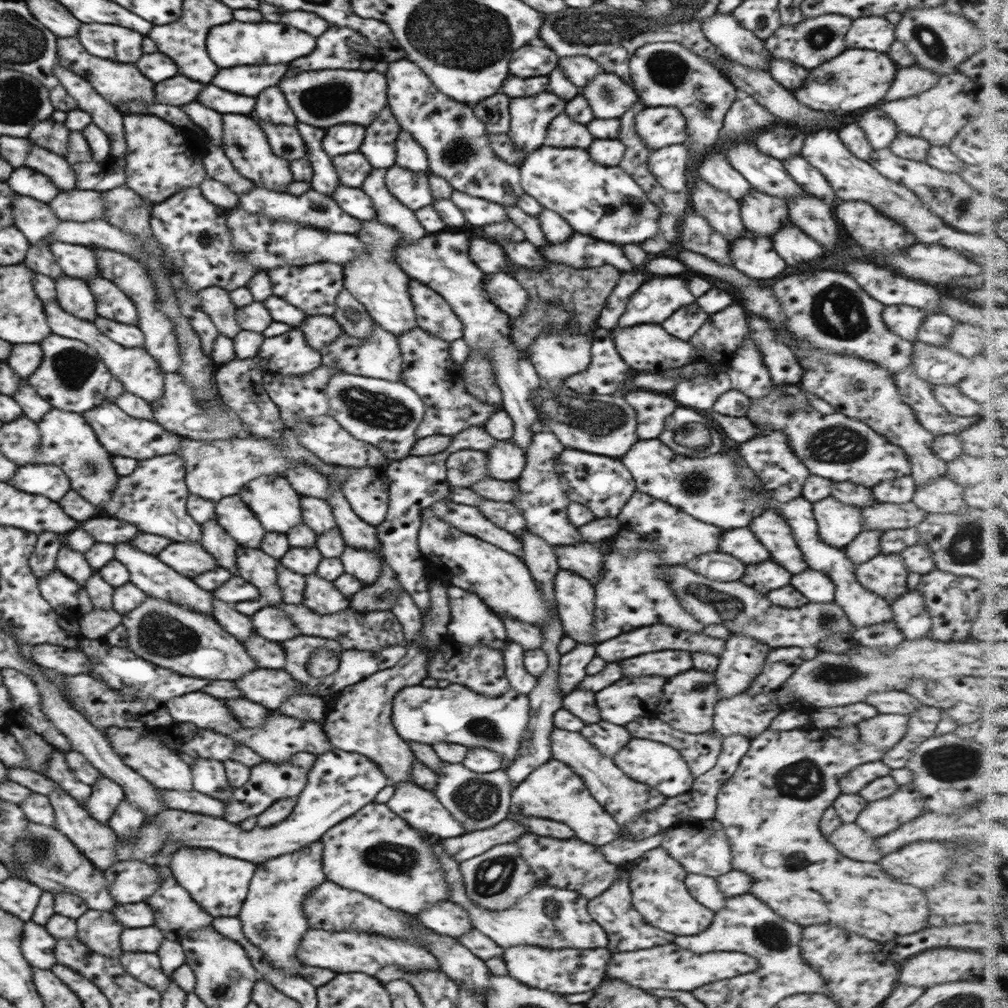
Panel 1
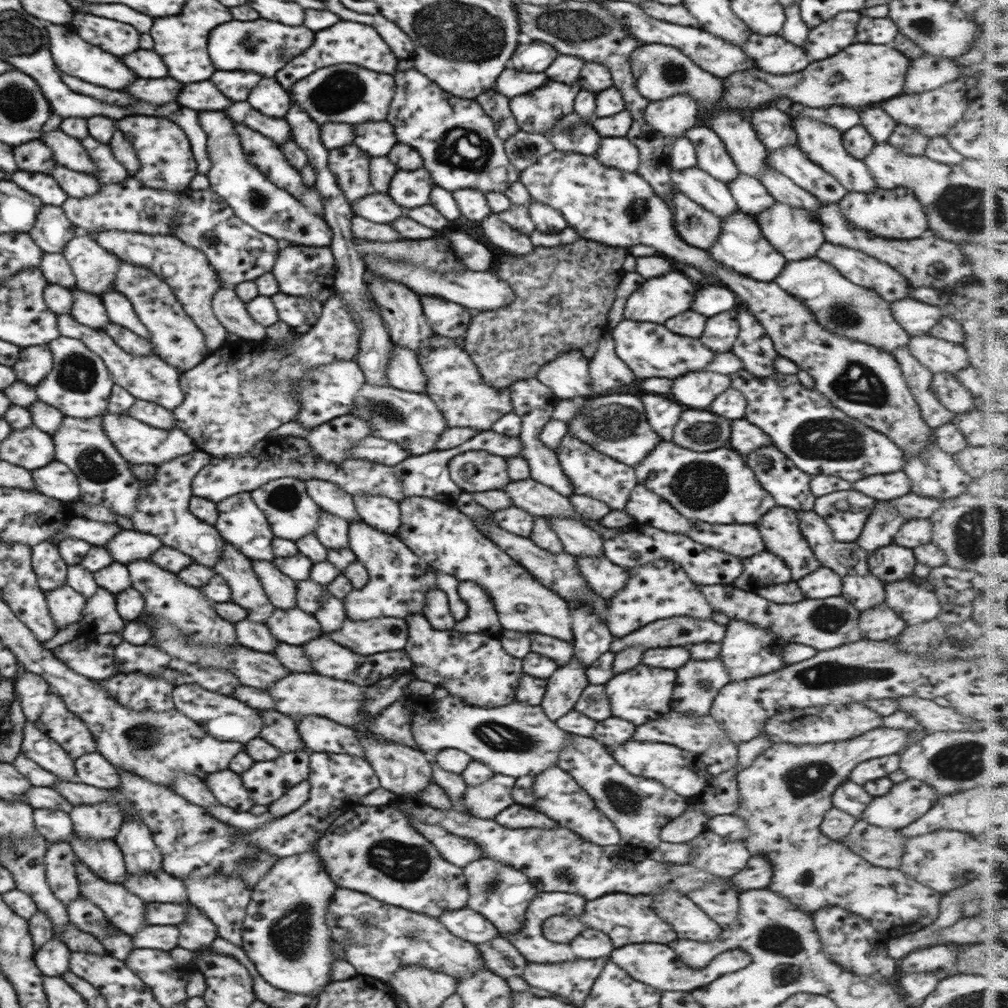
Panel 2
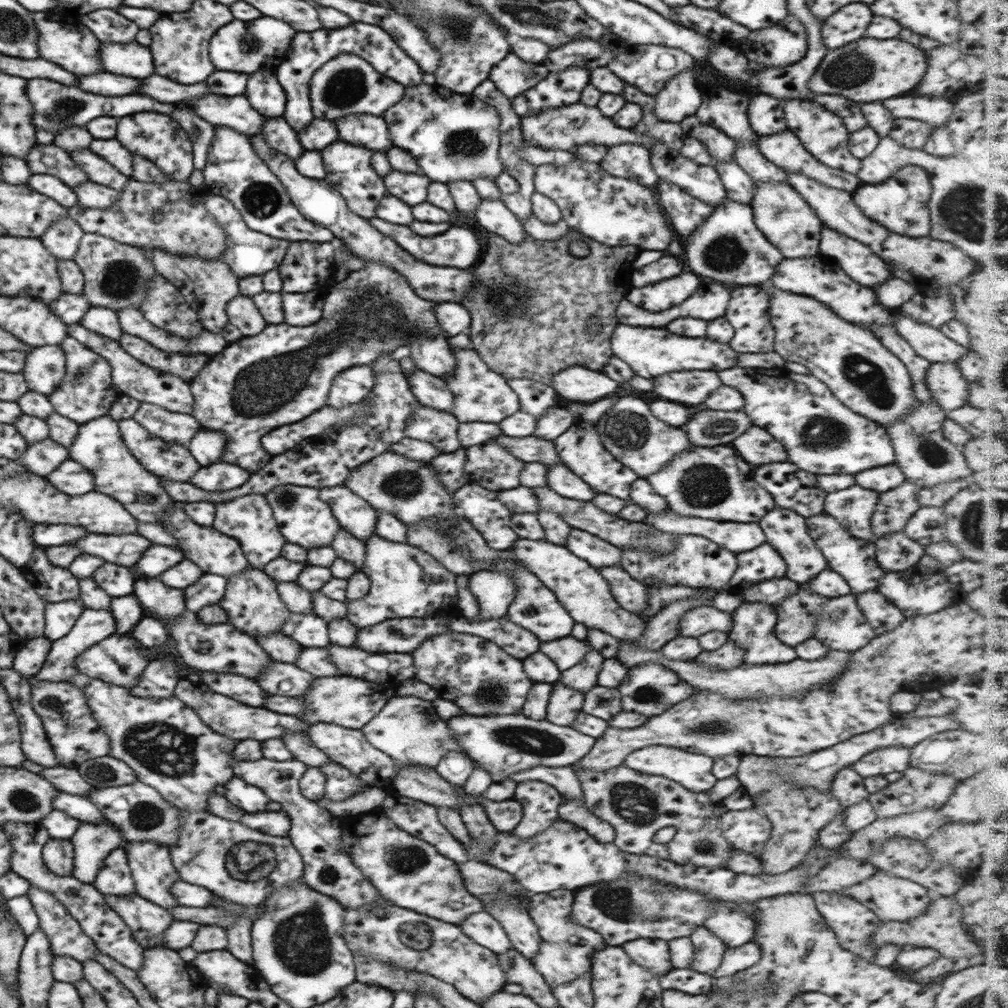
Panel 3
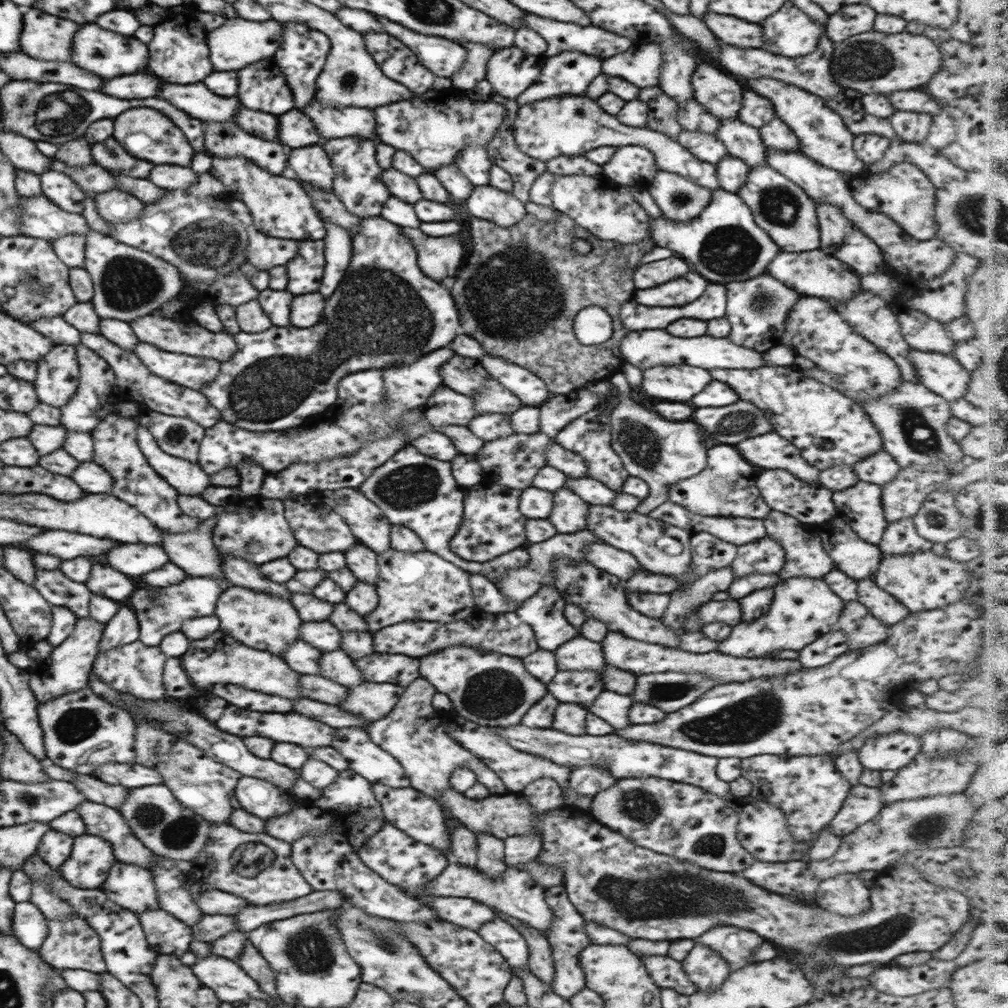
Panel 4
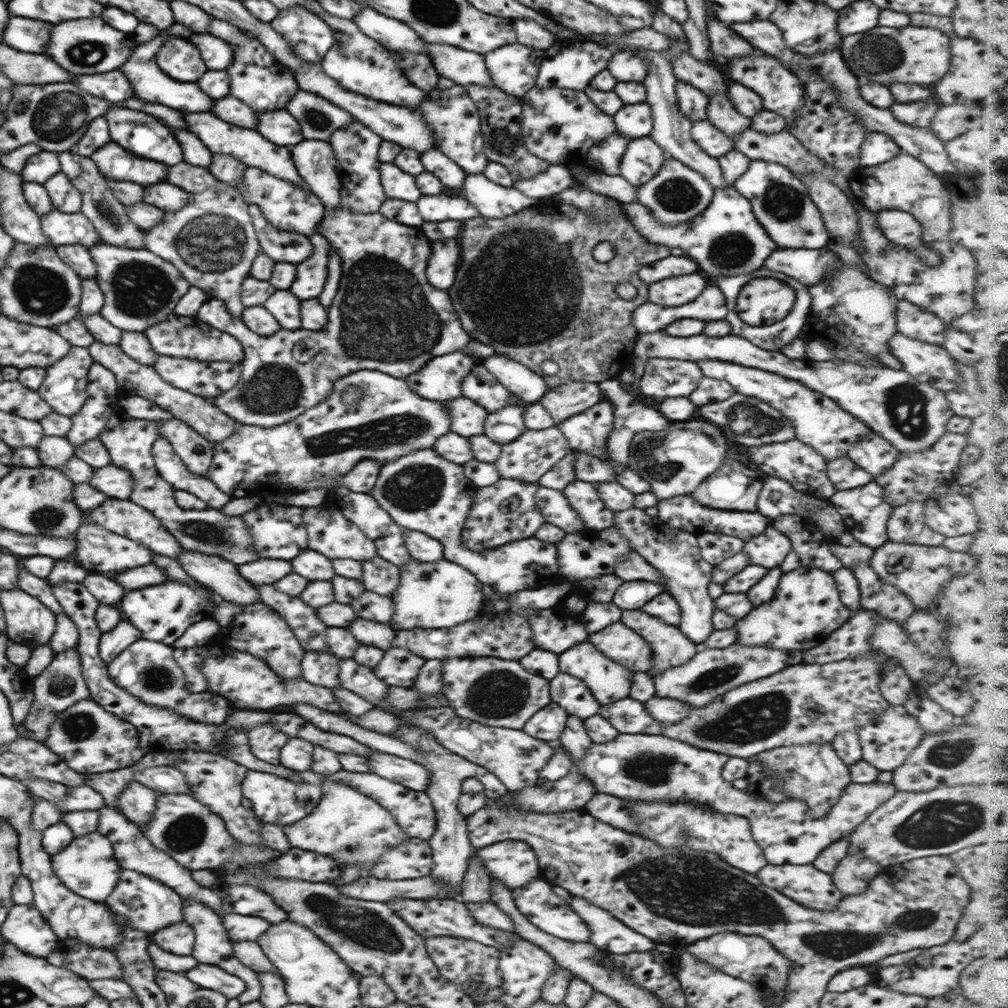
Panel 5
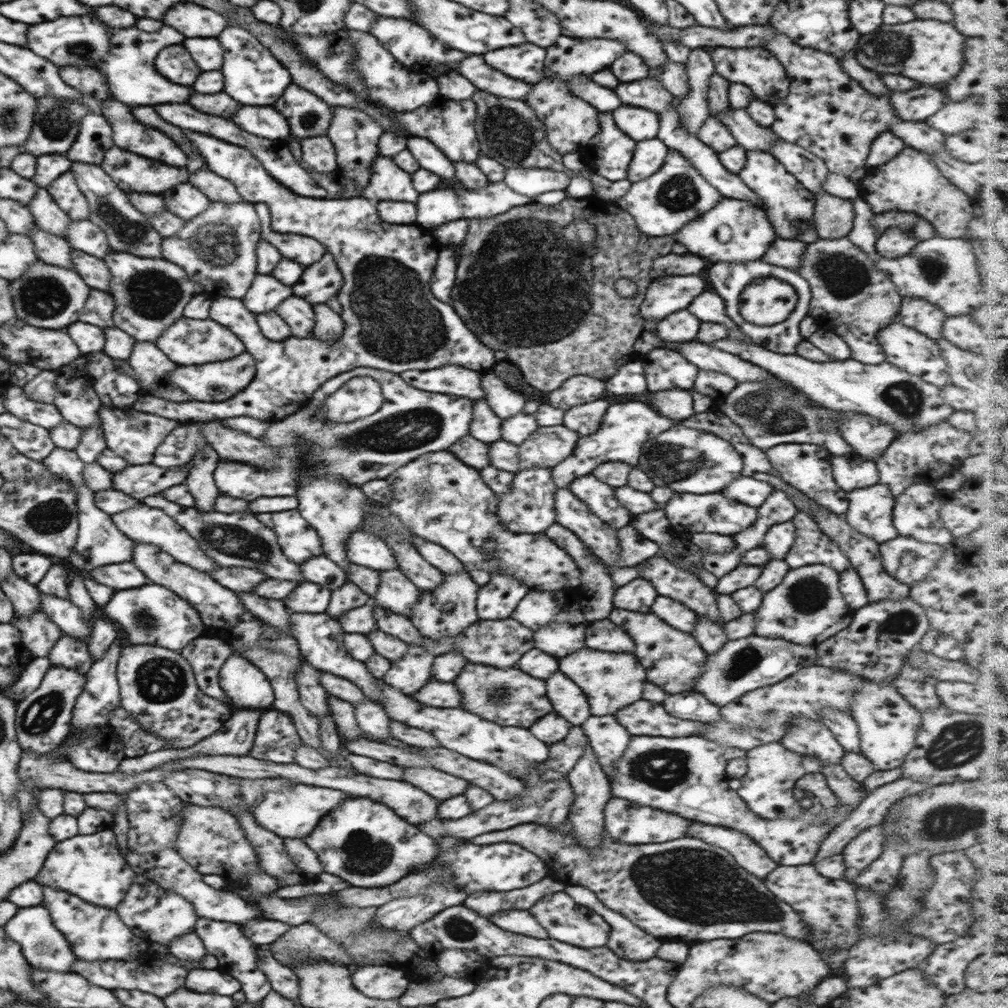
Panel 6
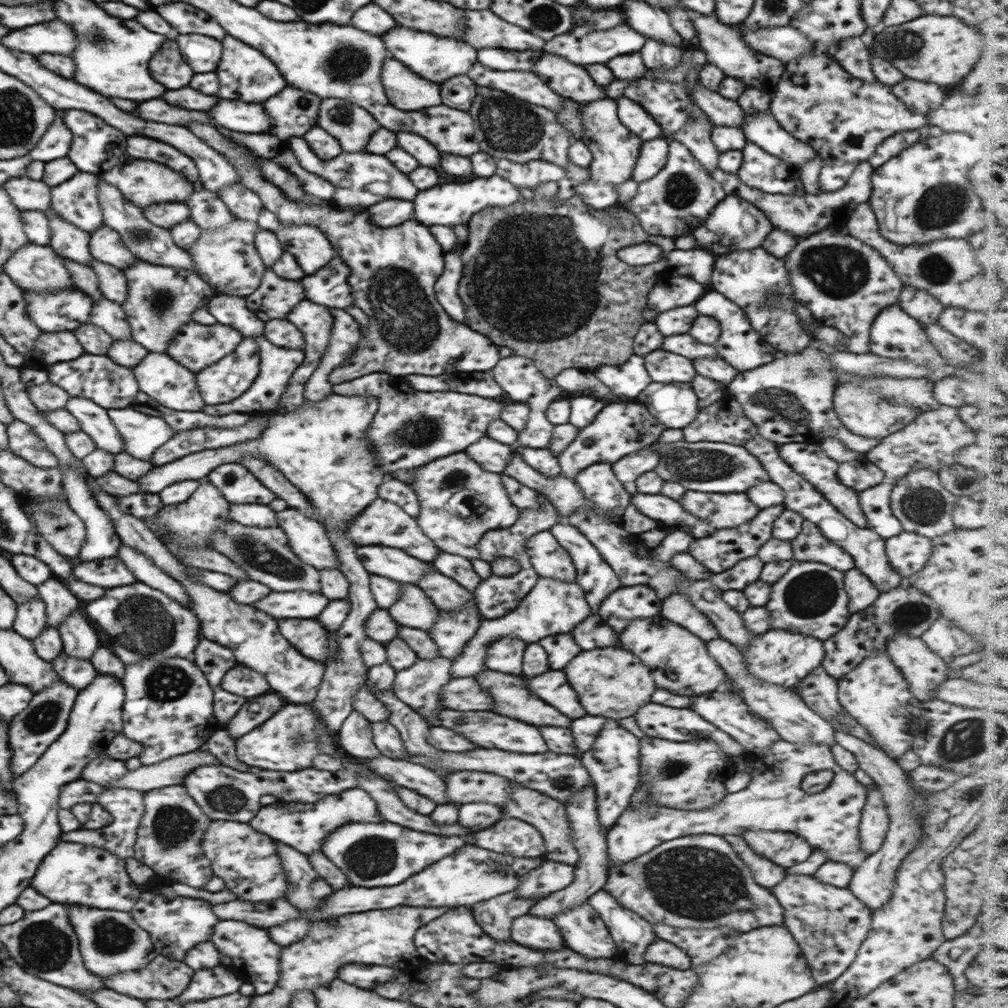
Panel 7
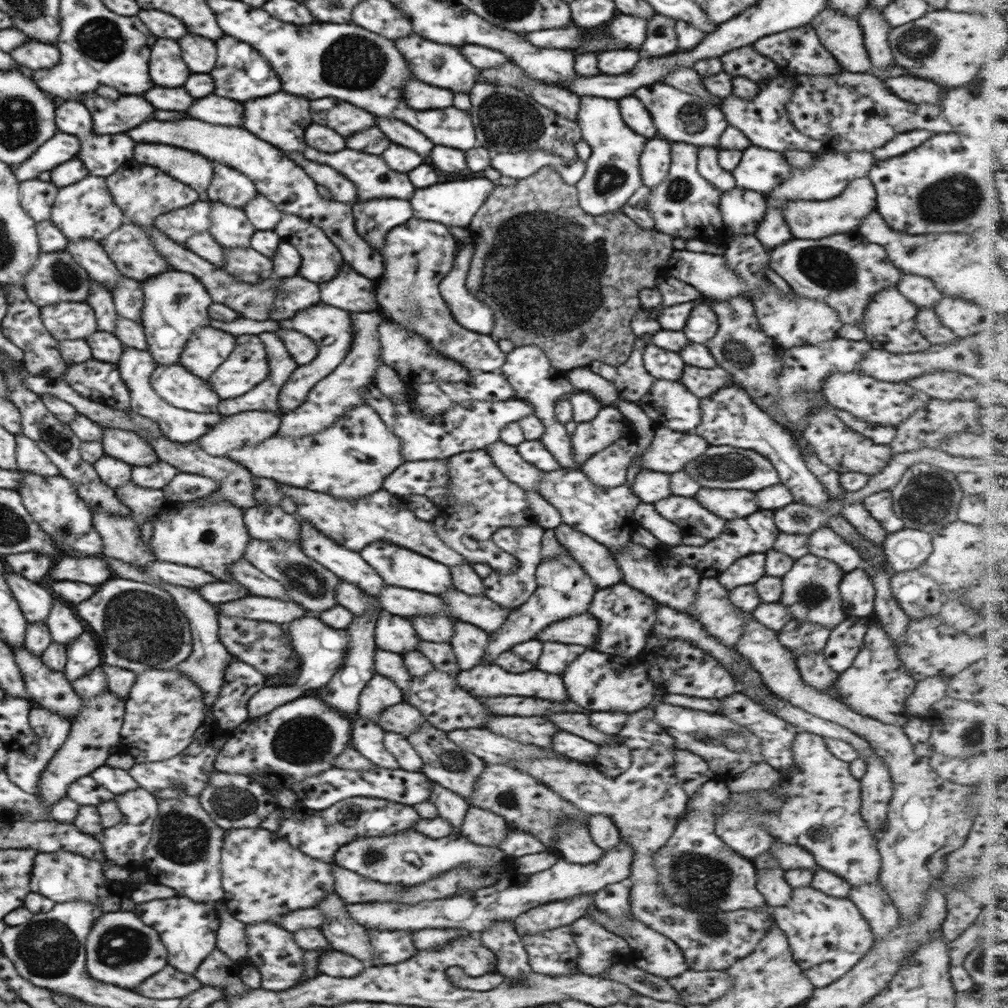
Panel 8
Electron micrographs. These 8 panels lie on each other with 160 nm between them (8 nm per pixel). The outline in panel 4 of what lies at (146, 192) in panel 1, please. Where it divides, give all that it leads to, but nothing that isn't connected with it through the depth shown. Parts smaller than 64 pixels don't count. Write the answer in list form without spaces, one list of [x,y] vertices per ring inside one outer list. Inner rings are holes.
[[[132,108],[132,110],[122,112],[114,120],[114,134],[112,136],[120,144],[124,142],[123,147],[128,154],[141,160],[148,160],[148,163],[154,165],[168,164],[190,167],[196,153],[188,144],[186,136],[180,132],[180,128],[176,128],[172,124],[172,120],[166,118],[162,112],[156,112],[152,108]]]

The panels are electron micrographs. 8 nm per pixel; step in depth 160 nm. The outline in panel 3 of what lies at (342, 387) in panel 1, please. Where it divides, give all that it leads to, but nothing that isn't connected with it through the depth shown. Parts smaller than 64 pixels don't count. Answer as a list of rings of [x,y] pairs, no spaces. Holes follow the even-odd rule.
[[[418,405],[409,416],[405,436],[433,444],[442,453],[456,452],[461,446],[458,438],[459,420],[443,410]]]

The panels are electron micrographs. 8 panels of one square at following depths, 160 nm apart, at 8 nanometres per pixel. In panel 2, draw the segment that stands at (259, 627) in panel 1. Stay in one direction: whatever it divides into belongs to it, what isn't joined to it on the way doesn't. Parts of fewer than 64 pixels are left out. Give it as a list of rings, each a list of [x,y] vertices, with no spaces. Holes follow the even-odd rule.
[[[295,607],[274,610],[266,620],[266,627],[278,641],[293,646],[302,647],[302,644],[324,636],[318,620]]]

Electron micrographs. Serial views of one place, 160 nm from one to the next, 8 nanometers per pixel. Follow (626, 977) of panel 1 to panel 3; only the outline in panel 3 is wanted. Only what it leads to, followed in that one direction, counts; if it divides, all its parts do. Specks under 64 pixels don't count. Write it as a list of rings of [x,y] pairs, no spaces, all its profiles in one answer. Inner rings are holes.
[[[634,939],[621,946],[630,960],[660,977],[673,969],[667,940]],[[753,940],[738,948],[727,948],[721,963],[717,966],[713,976],[717,980],[724,976],[733,976],[738,971],[754,966],[761,959],[759,944]]]

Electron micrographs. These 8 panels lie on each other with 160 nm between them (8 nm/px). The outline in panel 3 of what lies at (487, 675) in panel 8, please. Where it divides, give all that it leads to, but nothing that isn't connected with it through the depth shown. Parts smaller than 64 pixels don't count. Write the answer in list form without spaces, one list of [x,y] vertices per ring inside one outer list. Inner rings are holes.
[[[590,645],[588,654],[578,664],[572,666],[571,669],[561,671],[558,682],[585,694],[597,685],[597,676],[604,661],[605,658],[601,657],[599,652]]]

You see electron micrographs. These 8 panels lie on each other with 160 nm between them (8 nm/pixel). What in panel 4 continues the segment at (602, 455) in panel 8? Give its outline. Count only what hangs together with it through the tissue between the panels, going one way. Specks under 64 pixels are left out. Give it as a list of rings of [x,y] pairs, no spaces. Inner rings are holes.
[[[563,486],[560,490],[553,492],[553,501],[552,512],[547,516],[547,519],[557,528],[558,533],[572,533],[587,528],[587,514],[590,504],[572,492],[571,488]]]

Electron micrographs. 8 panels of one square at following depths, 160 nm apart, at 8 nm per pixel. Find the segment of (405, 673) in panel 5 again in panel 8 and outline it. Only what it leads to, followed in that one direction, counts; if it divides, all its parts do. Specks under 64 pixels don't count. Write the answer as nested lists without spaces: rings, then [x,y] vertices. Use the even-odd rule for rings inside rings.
[[[436,668],[424,676],[413,676],[407,693],[403,694],[403,701],[418,709],[433,728],[446,733],[482,727],[482,724],[490,722],[490,718],[494,718],[496,713],[484,707],[484,704],[469,692],[462,690],[458,686],[457,676],[457,672],[446,672]]]

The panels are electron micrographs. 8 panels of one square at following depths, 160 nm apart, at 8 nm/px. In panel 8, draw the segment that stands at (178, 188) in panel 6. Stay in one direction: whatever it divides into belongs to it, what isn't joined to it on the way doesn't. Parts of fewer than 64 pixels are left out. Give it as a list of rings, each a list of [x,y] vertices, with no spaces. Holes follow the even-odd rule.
[[[208,201],[211,204],[211,236],[222,247],[250,247],[256,229],[246,213],[218,201]]]

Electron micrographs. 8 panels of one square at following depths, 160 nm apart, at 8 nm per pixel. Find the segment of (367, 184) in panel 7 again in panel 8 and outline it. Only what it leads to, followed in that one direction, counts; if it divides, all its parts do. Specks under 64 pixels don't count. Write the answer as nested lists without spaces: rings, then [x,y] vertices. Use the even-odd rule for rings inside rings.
[[[312,147],[304,149],[303,156],[312,162],[318,164],[328,164],[334,166],[340,174],[344,174],[350,180],[360,180],[356,182],[356,186],[360,188],[356,197],[356,202],[360,200],[376,200],[376,198],[402,198],[402,200],[410,200],[414,194],[414,186],[408,180],[408,174],[398,174],[392,168],[386,166],[386,162],[380,156],[372,156],[372,154],[362,154],[362,152],[354,152],[354,150],[340,150],[336,154],[322,154],[319,150]]]

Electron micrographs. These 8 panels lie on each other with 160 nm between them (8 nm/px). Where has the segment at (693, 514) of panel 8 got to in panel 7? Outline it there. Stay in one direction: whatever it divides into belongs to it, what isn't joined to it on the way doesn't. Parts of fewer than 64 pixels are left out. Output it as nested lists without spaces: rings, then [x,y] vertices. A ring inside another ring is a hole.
[[[631,494],[631,503],[648,518],[659,520],[672,529],[687,529],[696,539],[708,536],[713,531],[707,520],[686,512],[678,500],[662,494]]]

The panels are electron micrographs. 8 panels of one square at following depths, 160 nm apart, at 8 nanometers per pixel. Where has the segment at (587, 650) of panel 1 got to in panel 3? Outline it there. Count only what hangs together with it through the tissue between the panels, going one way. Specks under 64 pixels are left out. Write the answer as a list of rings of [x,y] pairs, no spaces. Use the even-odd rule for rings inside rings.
[[[553,683],[548,701],[548,722],[558,726],[569,726],[578,718],[583,708],[583,697],[580,691],[567,687],[564,683]]]

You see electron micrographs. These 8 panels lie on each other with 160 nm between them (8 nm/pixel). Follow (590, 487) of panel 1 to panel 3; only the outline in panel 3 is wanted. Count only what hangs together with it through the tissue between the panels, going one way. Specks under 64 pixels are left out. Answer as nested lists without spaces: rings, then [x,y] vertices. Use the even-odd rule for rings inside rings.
[[[577,420],[564,434],[553,440],[556,452],[561,464],[566,465],[571,471],[580,476],[586,484],[598,493],[616,496],[622,500],[628,500],[631,484],[639,477],[631,468],[625,467],[616,457],[612,456],[608,449],[604,448],[598,433],[595,431],[595,423]]]

